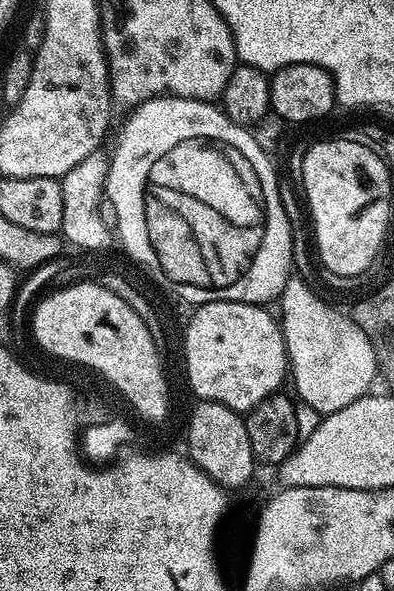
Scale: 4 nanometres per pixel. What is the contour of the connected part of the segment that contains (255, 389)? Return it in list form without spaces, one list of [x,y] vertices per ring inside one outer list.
[[[211,301],[197,305],[191,311],[192,318],[188,321],[182,346],[188,350],[190,380],[196,389],[200,389],[199,400],[222,403],[235,413],[244,415],[281,388],[280,384],[286,381],[290,373],[288,349],[284,345],[284,332],[280,330],[277,318],[273,314],[271,317],[267,308],[237,301]]]

